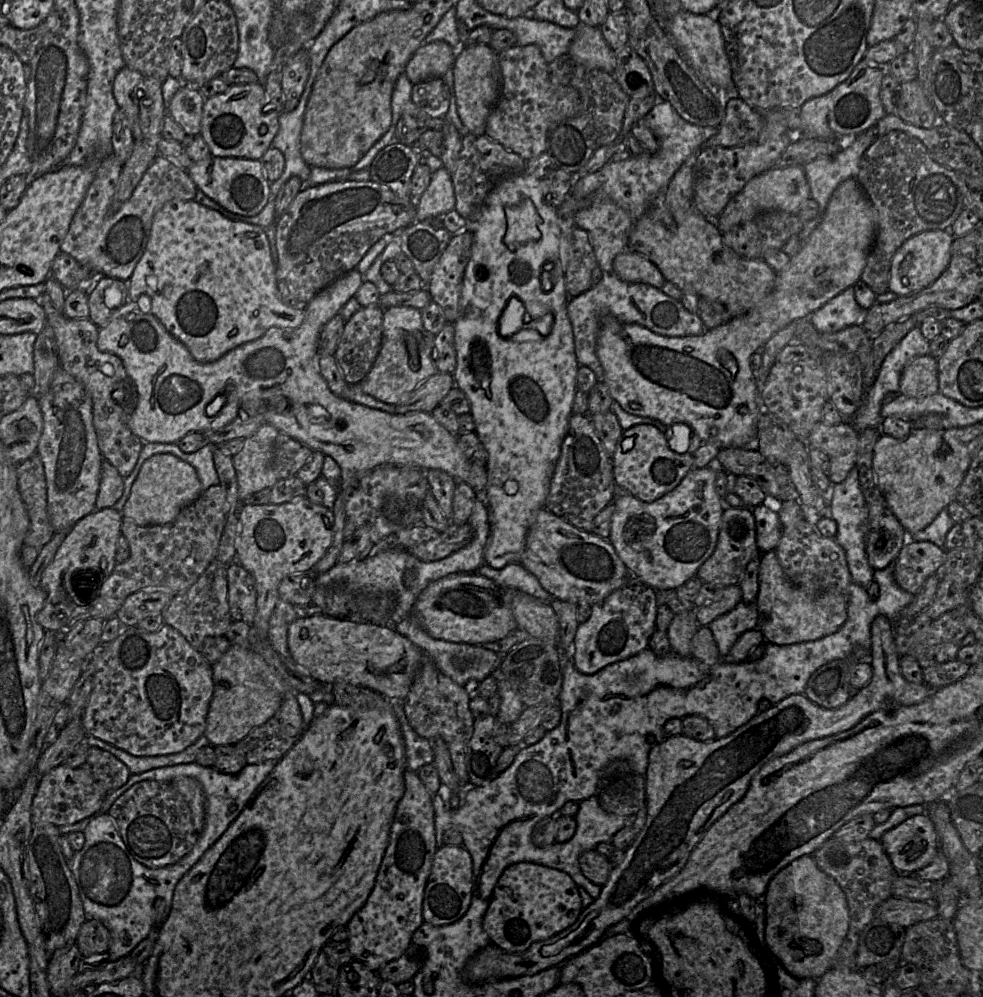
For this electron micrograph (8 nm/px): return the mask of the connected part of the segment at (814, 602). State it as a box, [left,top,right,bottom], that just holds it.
[755,550,847,645]

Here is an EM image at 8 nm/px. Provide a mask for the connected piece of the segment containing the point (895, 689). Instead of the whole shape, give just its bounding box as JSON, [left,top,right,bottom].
[465,615,935,981]

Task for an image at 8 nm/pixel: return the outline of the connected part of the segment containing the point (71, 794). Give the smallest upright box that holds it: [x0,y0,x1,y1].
[31,763,106,827]

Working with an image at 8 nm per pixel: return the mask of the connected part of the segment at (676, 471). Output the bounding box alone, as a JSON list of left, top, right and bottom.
[611,424,694,502]

